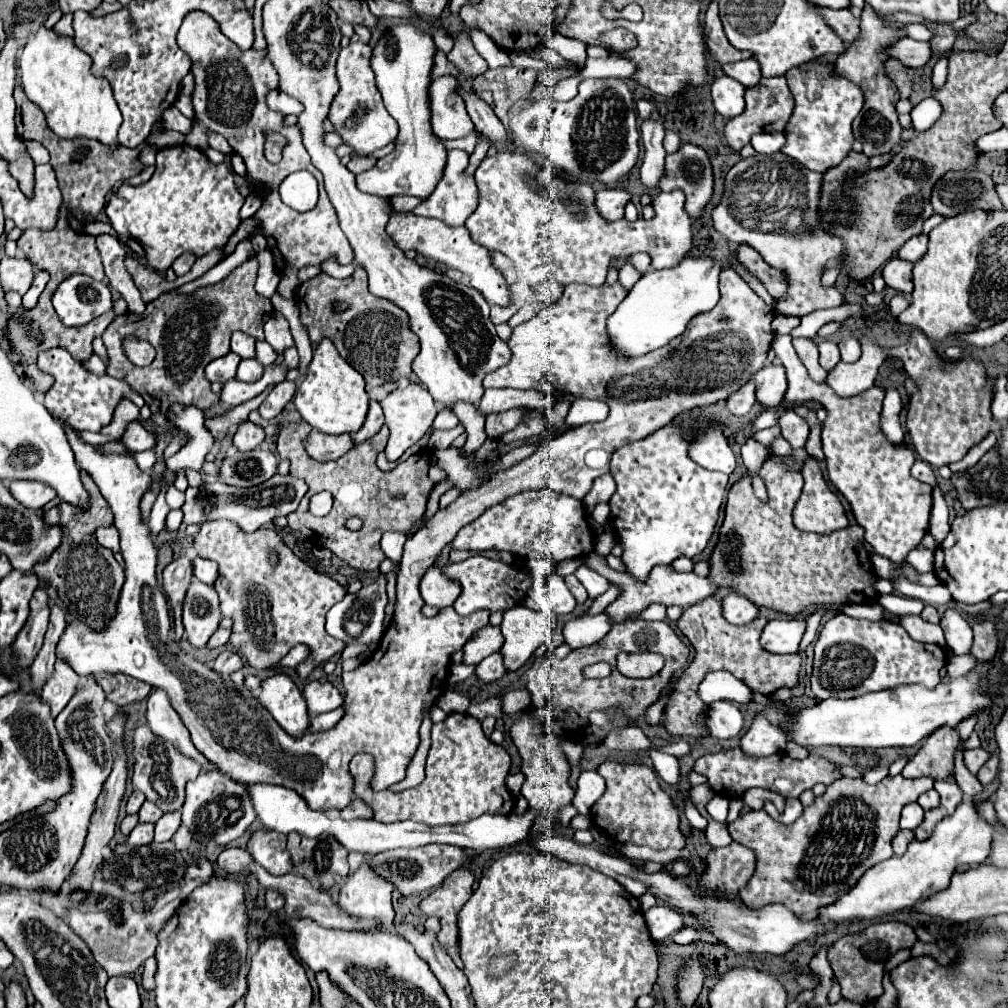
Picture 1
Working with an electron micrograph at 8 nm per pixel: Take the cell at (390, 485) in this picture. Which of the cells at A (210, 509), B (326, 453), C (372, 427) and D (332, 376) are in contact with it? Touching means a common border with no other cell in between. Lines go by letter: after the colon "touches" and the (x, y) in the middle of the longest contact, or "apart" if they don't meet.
A: touches (305, 493)
B: touches (316, 458)
C: touches (370, 438)
D: touches (307, 422)

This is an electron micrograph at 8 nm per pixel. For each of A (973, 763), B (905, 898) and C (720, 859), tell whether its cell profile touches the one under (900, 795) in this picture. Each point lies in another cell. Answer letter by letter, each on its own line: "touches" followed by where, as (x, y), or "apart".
A: apart
B: touches (854, 886)
C: touches (754, 862)

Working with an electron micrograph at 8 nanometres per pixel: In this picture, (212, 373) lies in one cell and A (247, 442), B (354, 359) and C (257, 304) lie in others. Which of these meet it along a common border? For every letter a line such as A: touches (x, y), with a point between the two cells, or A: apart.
A: apart
B: apart
C: touches (209, 363)

